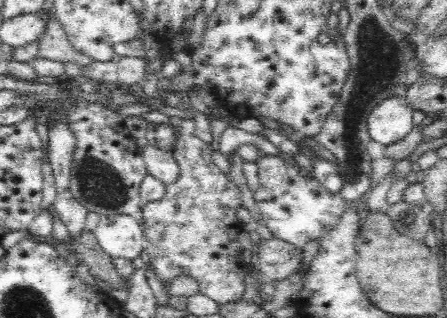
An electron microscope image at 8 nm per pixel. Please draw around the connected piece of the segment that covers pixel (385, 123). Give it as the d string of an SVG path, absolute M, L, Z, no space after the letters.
M398 95L387 97L367 117L369 136L384 146L400 141L412 129L414 109Z

